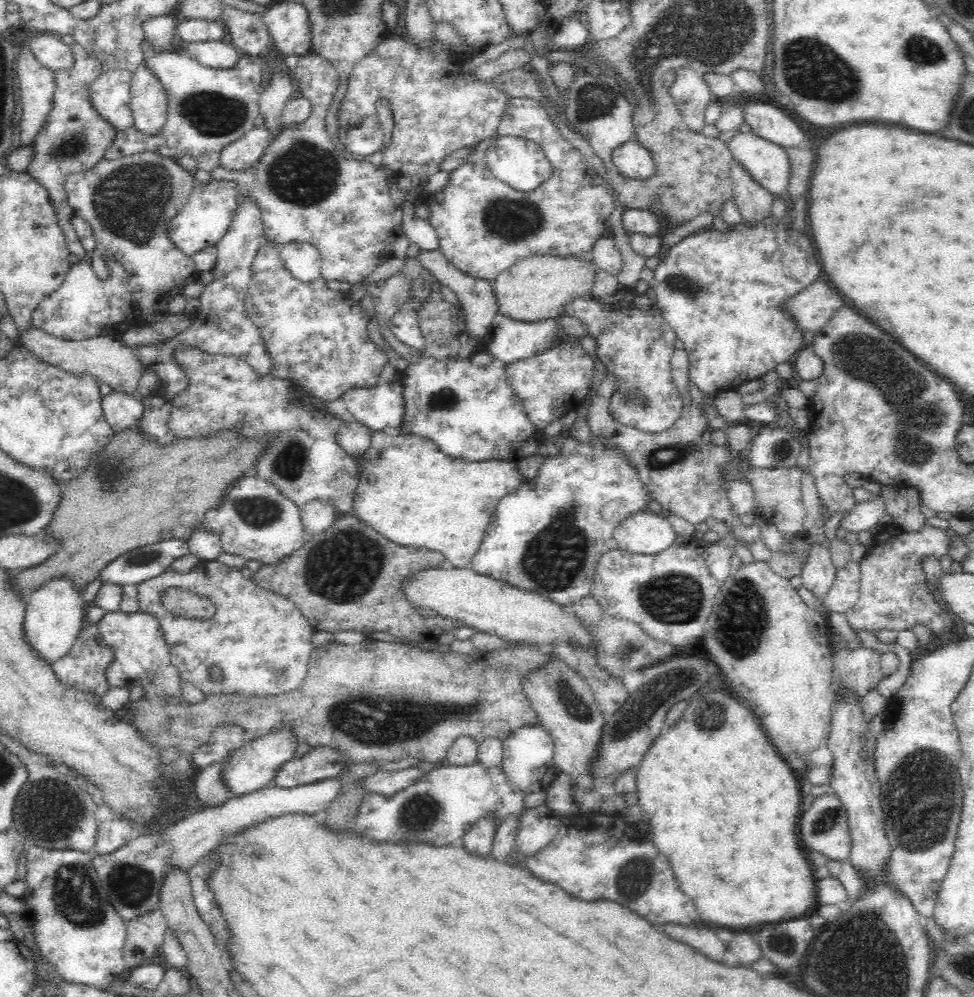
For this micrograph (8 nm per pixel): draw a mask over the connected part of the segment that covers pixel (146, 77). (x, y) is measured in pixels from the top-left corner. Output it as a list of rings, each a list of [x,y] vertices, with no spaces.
[[[143,58],[134,69],[131,83],[134,128],[148,136],[160,133],[159,128],[169,117],[170,111],[162,80]]]

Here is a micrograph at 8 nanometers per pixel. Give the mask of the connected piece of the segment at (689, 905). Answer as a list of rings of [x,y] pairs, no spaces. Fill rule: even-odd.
[[[600,810],[579,815],[564,815],[562,826],[550,844],[526,857],[524,864],[540,879],[554,883],[566,889],[566,892],[572,892],[574,896],[586,900],[606,897],[618,901],[648,917],[650,923],[657,927],[666,923],[690,927],[699,918],[696,905],[681,889],[670,861],[656,848],[651,836],[638,831],[636,824],[629,823],[621,812],[603,813]]]

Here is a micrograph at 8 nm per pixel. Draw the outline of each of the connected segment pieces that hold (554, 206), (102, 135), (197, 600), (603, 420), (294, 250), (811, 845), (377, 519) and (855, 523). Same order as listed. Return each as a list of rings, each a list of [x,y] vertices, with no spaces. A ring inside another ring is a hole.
[[[511,97],[496,134],[479,142],[468,160],[450,172],[448,184],[433,194],[430,200],[432,206],[428,207],[430,213],[428,220],[438,234],[441,253],[451,266],[474,278],[494,282],[498,275],[526,256],[534,256],[534,254],[583,256],[583,258],[588,256],[594,244],[606,233],[608,216],[614,210],[614,199],[610,197],[610,193],[601,182],[600,176],[592,175],[582,153],[570,146],[570,143],[558,134],[541,102],[530,100],[530,98]],[[504,135],[522,137],[536,142],[550,159],[553,173],[541,188],[527,192],[518,191],[492,174],[485,154],[492,142],[498,136]]]
[[[75,42],[70,44],[70,47],[76,57],[74,68],[54,71],[54,79],[56,79],[54,106],[48,114],[44,128],[32,142],[34,158],[26,171],[30,172],[34,179],[38,179],[49,190],[53,206],[57,209],[58,221],[61,222],[62,231],[68,241],[68,249],[80,261],[85,261],[89,260],[89,254],[73,226],[75,211],[68,201],[65,180],[68,174],[94,168],[99,160],[104,159],[114,135],[109,122],[102,118],[94,108],[88,92],[88,72],[100,72],[102,63],[82,45]]]
[[[170,588],[162,592],[162,606],[183,617],[210,617],[215,606],[204,596],[191,594],[183,588]]]
[[[675,349],[669,362],[670,380],[682,397],[682,412],[678,418],[660,432],[644,432],[634,426],[627,426],[616,421],[608,411],[610,398],[615,392],[618,378],[607,371],[600,382],[598,391],[590,400],[587,421],[590,432],[606,439],[606,443],[614,443],[626,451],[630,463],[638,469],[638,474],[650,495],[664,508],[665,513],[678,514],[690,522],[691,527],[714,518],[730,529],[739,530],[743,524],[741,516],[732,507],[728,498],[730,484],[737,478],[735,471],[736,453],[728,444],[716,444],[712,440],[714,429],[710,427],[710,419],[702,414],[698,404],[694,404],[689,393],[688,354],[684,349]],[[732,466],[733,472],[724,470]]]
[[[288,242],[279,246],[286,269],[298,279],[309,281],[321,276],[321,255],[310,242]]]
[[[824,793],[815,798],[808,811],[801,817],[800,834],[802,834],[803,846],[808,852],[818,849],[826,853],[830,859],[842,860],[848,858],[851,851],[851,832],[847,822],[846,809],[836,793]]]
[[[374,432],[370,448],[358,456],[358,466],[360,481],[354,493],[351,513],[396,544],[426,546],[442,552],[448,567],[456,568],[468,568],[482,540],[482,532],[494,512],[494,504],[497,505],[506,493],[514,492],[523,480],[512,461],[492,459],[472,462],[453,457],[442,452],[436,441],[418,433]]]
[[[879,494],[876,498],[870,498],[866,502],[856,503],[851,511],[840,520],[839,526],[847,532],[859,533],[880,523],[881,518],[885,516],[886,503],[884,503],[884,497]]]

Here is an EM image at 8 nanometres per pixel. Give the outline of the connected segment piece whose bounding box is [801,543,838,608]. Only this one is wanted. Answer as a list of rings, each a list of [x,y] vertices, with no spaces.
[[[812,544],[801,574],[802,586],[810,590],[824,608],[824,598],[828,596],[828,590],[834,586],[837,572],[838,569],[832,562],[827,545]]]

